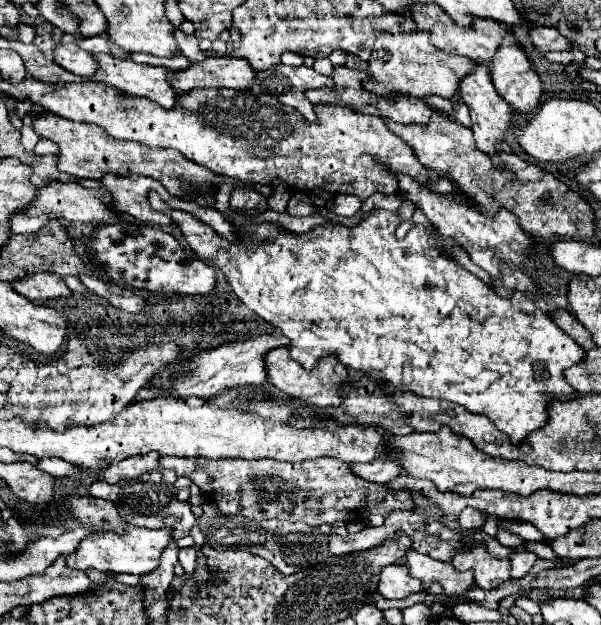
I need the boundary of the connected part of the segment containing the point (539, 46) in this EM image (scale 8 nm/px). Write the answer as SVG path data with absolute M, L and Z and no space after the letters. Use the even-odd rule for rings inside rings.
M529 26L529 38L539 52L549 52L549 50L569 50L571 42L563 38L555 28L541 28L541 26Z

